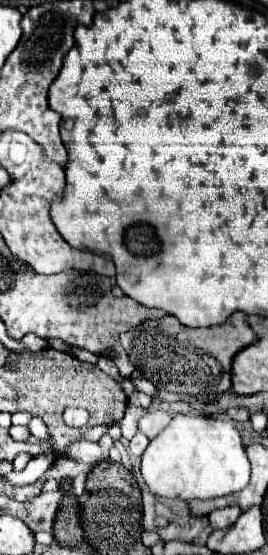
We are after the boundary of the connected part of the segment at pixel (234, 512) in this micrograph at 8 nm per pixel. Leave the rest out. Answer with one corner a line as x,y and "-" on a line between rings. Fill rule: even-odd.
224,507
224,509
218,509
218,511
212,511
208,515
208,521
210,521
210,527
212,529
228,529
230,525
234,525
234,521
240,517
240,509
238,507

